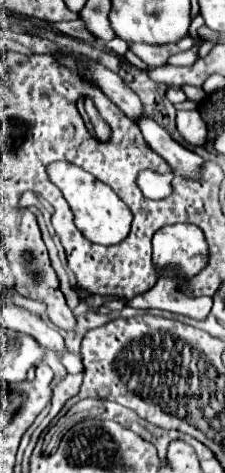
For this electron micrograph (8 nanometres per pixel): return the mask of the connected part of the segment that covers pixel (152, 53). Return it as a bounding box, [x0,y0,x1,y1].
[131,37,195,67]

